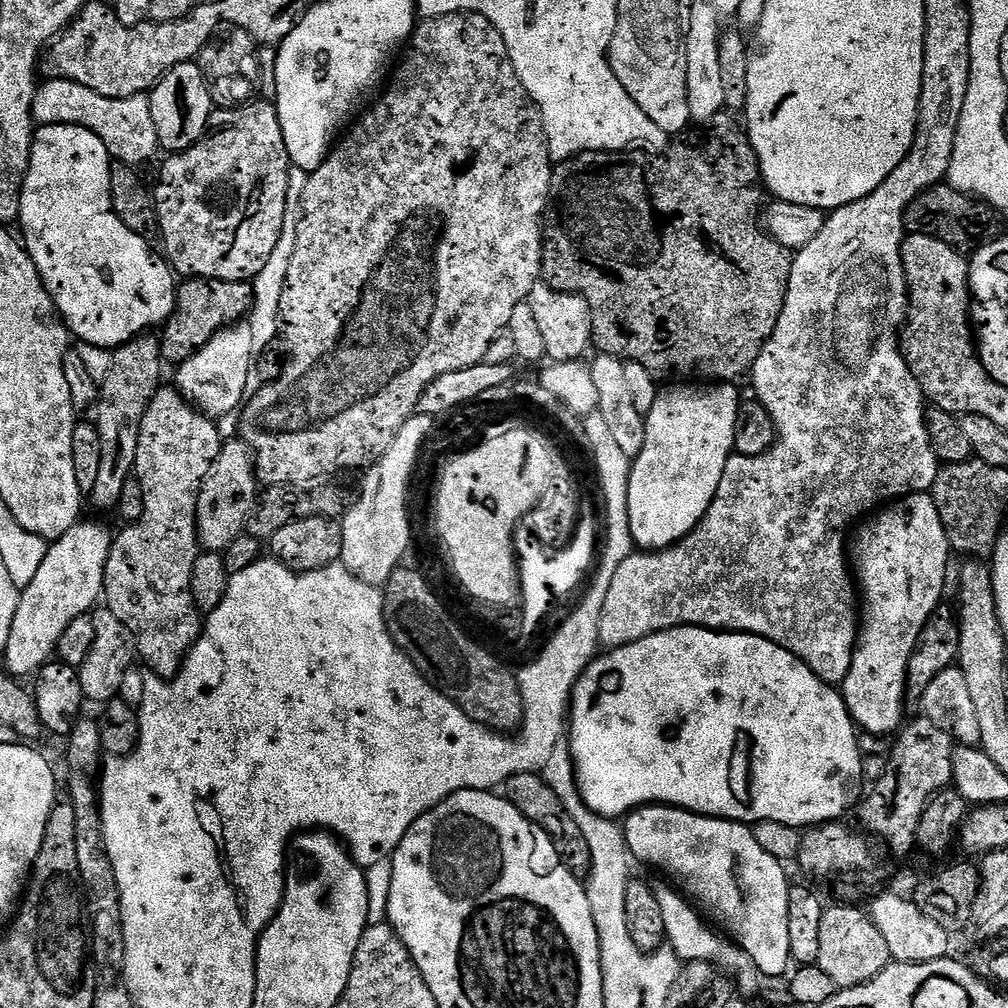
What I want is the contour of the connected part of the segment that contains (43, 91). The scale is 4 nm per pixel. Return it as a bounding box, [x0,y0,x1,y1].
[32,79,158,166]

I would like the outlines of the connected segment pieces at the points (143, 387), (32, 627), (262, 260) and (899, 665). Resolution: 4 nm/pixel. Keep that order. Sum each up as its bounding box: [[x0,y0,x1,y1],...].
[[90,334,161,509],[3,522,113,678],[154,98,290,282],[842,492,950,738]]

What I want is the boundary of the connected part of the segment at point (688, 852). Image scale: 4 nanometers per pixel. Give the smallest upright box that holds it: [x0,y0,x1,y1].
[622,804,793,977]

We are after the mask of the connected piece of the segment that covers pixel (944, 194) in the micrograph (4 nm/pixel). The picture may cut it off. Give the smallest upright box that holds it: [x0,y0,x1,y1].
[904,182,994,254]

